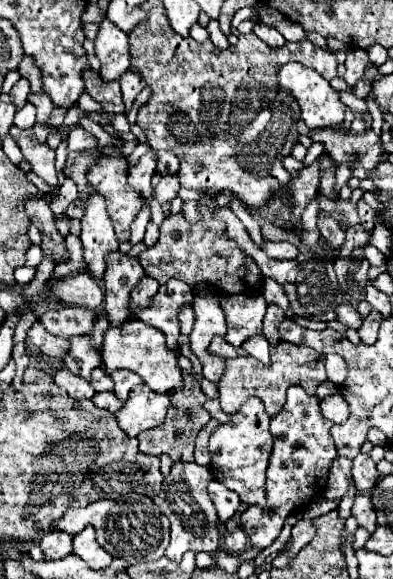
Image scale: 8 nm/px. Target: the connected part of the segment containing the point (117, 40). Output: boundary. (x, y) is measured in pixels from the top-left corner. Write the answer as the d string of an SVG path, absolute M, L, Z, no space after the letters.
M105 18L95 38L95 54L101 62L99 76L103 80L117 80L123 70L129 68L129 36L111 26Z

